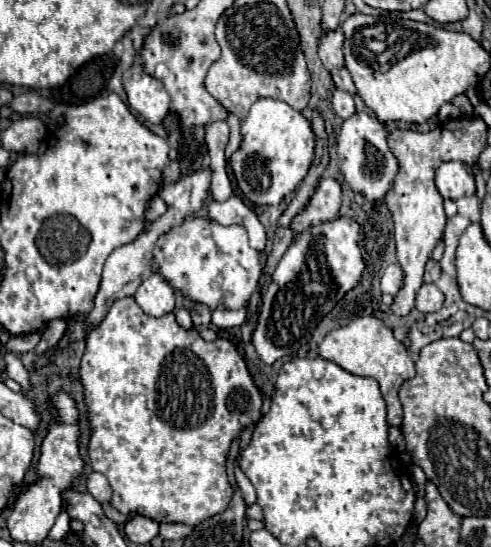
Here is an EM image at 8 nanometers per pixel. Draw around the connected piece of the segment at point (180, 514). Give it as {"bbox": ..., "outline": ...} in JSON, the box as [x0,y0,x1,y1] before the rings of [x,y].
{"bbox":[78,297,262,525],"outline":[[[124,297],[118,299],[106,319],[100,323],[100,327],[96,327],[94,331],[88,333],[86,337],[86,351],[80,363],[78,375],[84,387],[84,401],[86,401],[86,409],[88,409],[88,425],[90,425],[90,439],[88,439],[88,457],[90,457],[90,465],[94,471],[102,473],[110,487],[112,487],[112,505],[120,511],[120,513],[140,513],[144,517],[150,517],[158,523],[168,521],[168,523],[188,523],[188,525],[200,525],[202,521],[222,513],[234,493],[232,483],[226,477],[226,457],[228,457],[228,449],[232,445],[232,441],[239,439],[239,446],[245,449],[250,443],[254,427],[262,415],[262,393],[260,389],[254,385],[248,367],[242,359],[242,355],[236,351],[236,347],[228,341],[228,339],[216,339],[212,343],[206,343],[198,331],[186,331],[182,329],[174,315],[168,313],[164,317],[150,317],[146,313],[142,313],[142,309],[136,305],[134,297]]]}

